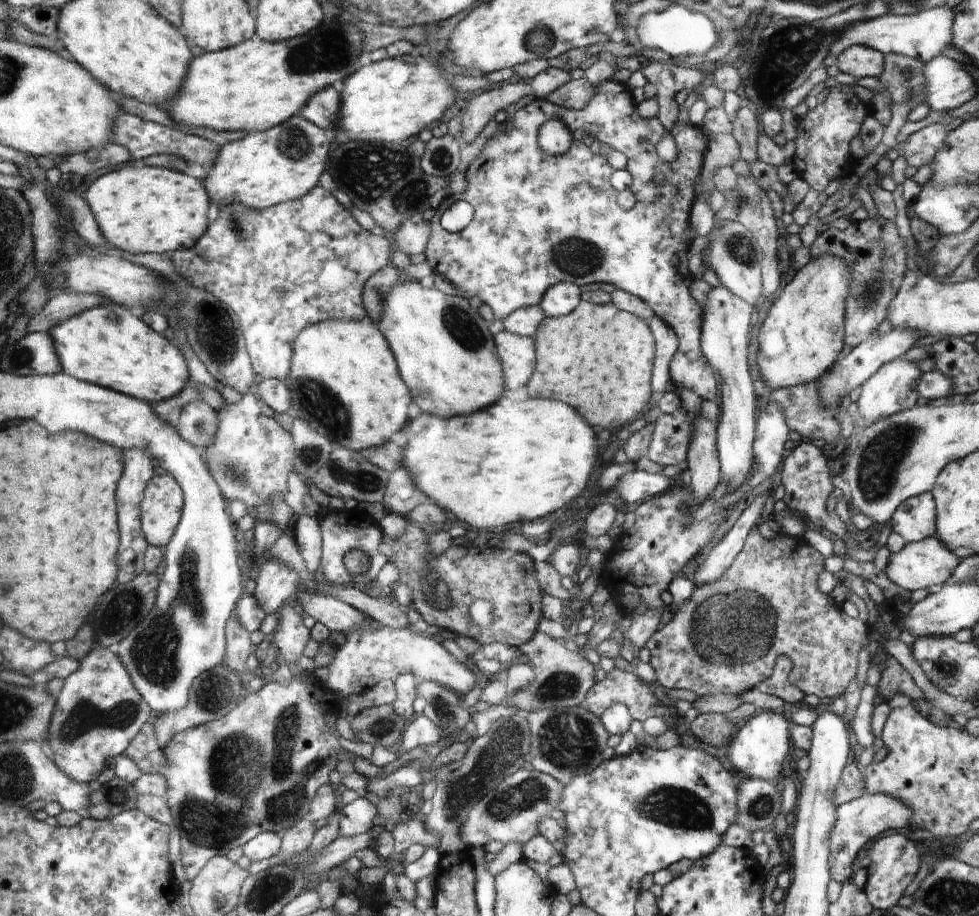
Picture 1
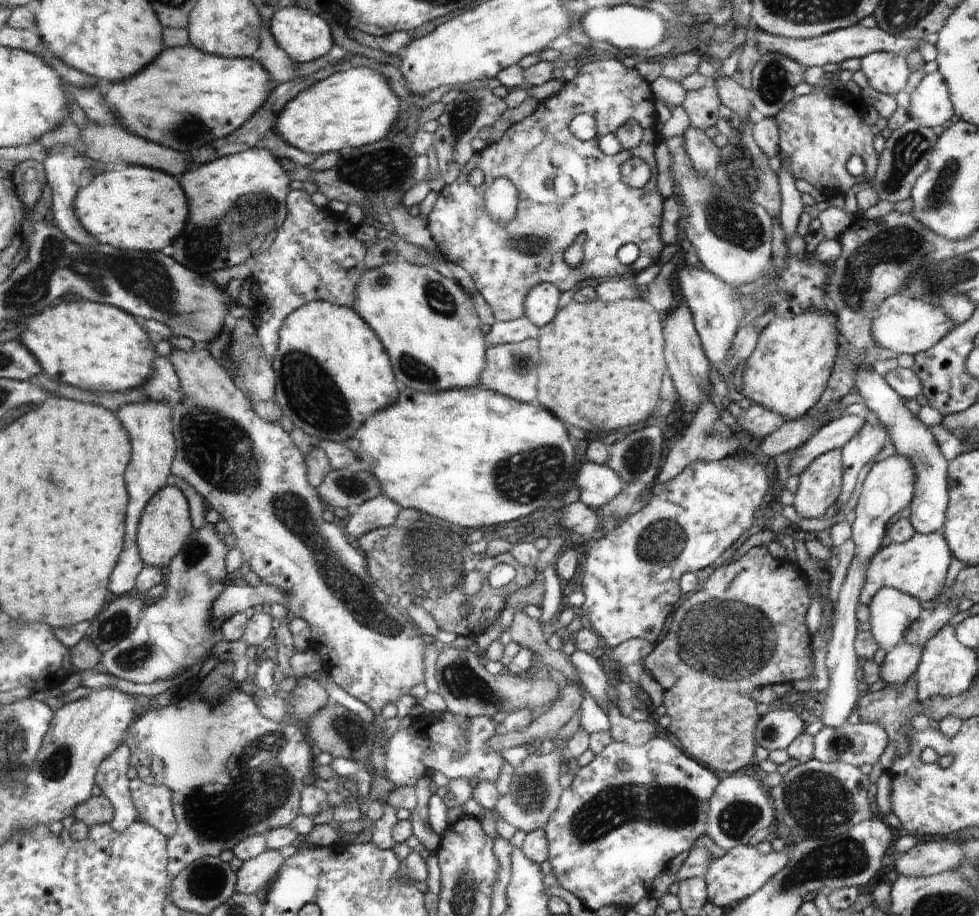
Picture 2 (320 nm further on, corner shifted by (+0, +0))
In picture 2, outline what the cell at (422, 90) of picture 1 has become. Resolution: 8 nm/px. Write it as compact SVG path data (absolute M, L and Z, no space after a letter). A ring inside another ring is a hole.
M348 67L297 94L278 113L273 130L288 144L316 156L378 142L398 116L398 98L390 83L370 67Z

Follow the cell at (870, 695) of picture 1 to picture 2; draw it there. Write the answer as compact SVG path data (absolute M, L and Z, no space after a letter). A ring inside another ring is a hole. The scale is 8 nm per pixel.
M844 721L839 727L823 727L816 735L813 736L813 758L819 761L829 763L842 761L855 767L863 764L876 764L886 745L890 741L887 732L878 725L863 723L862 721L855 724Z

